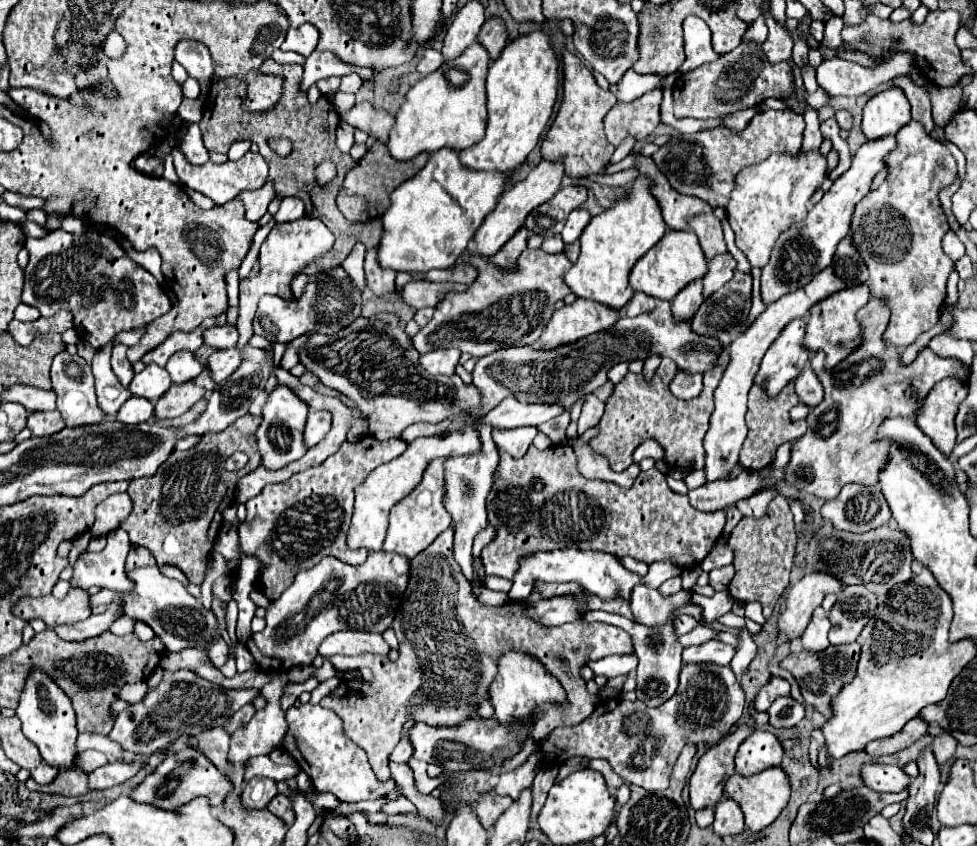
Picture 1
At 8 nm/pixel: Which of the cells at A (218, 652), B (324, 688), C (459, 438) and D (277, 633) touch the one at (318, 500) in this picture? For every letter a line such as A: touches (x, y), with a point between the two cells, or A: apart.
A: apart
B: apart
C: touches (354, 500)
D: touches (316, 564)

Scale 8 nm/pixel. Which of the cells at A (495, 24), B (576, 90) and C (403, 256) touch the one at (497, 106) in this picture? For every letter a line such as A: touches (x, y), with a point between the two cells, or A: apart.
A: touches (500, 51)
B: touches (561, 66)
C: touches (479, 169)

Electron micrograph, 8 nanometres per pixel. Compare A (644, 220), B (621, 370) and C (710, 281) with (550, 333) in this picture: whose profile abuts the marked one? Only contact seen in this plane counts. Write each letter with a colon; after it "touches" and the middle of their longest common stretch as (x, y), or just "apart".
A: touches (600, 303)
B: apart
C: apart

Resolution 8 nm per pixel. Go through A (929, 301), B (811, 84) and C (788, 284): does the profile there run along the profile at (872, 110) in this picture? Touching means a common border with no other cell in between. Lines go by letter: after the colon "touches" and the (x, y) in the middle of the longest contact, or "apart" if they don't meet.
A: touches (902, 127)
B: apart
C: touches (881, 137)

